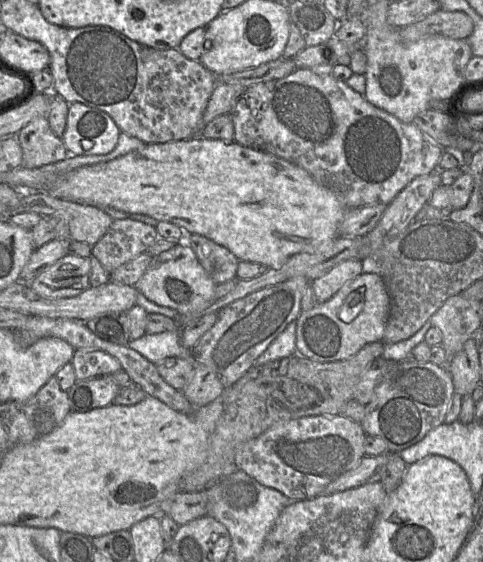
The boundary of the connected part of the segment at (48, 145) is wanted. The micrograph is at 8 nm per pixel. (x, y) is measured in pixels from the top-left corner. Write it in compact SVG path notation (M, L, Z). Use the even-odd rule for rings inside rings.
M46 116L32 119L16 137L22 149L21 167L38 168L69 156L63 140L51 130Z

